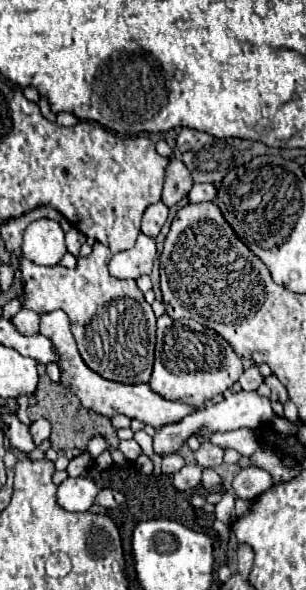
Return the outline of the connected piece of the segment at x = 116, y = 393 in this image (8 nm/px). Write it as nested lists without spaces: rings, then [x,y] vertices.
[[[51,311],[41,315],[41,335],[45,335],[53,347],[55,347],[55,361],[61,369],[61,383],[79,397],[81,405],[85,409],[91,409],[99,415],[105,417],[115,417],[115,415],[127,415],[129,419],[139,419],[147,425],[153,427],[161,427],[165,423],[173,423],[183,419],[185,415],[197,411],[195,407],[187,407],[185,403],[177,403],[177,401],[167,401],[159,395],[155,395],[147,383],[139,383],[139,385],[129,385],[129,383],[115,383],[109,379],[103,379],[99,373],[95,373],[93,369],[89,369],[85,365],[85,361],[81,359],[75,339],[71,335],[71,325],[69,325],[69,317],[63,311]]]

